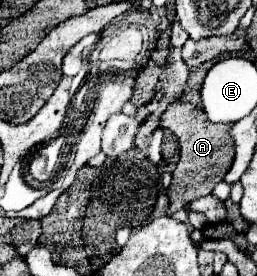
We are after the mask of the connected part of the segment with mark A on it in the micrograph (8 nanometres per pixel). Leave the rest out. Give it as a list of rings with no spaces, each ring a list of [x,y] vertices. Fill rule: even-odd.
[[[176,99],[168,103],[166,111],[160,117],[160,125],[170,129],[180,141],[180,161],[172,173],[172,183],[168,187],[170,209],[168,215],[184,209],[190,201],[206,197],[216,183],[220,183],[234,159],[234,141],[228,133],[230,125],[210,123],[206,115],[190,101]]]

